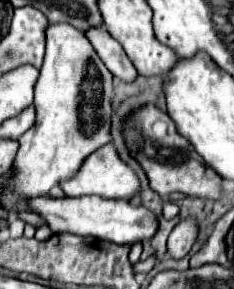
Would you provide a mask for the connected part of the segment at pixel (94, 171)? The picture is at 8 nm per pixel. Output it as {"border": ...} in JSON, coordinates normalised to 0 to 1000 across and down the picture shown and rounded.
{"border":[[[483,498],[440,505],[432,519],[406,519],[372,554],[363,574],[346,574],[346,602],[329,616],[303,616],[295,630],[269,630],[261,651],[278,657],[286,678],[432,678],[432,685],[568,685],[577,671],[603,671],[603,630],[585,602],[509,547],[509,526]]]}

